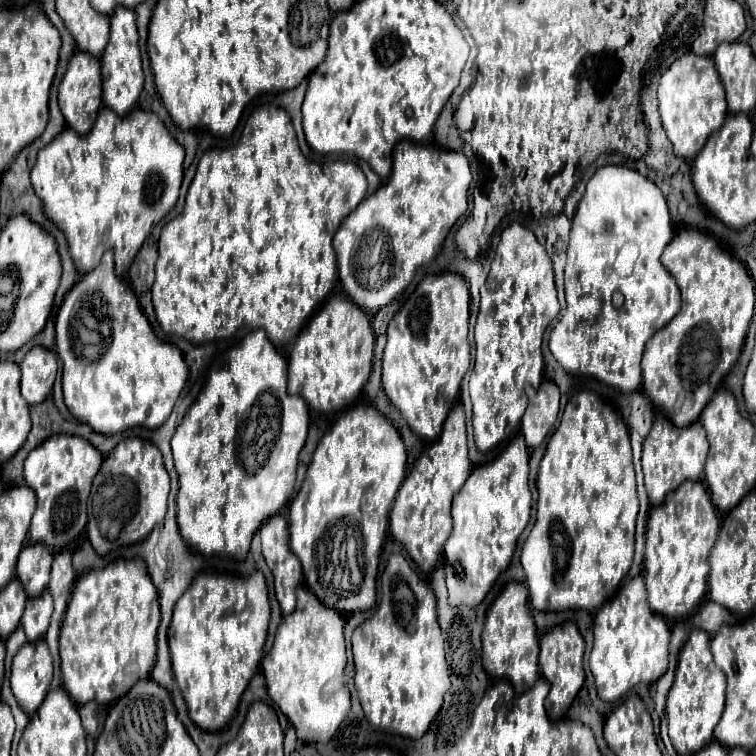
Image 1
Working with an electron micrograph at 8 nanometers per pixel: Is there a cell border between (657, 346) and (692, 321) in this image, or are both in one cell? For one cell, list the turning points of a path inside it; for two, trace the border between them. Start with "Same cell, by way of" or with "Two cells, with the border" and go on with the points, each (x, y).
Same cell, by way of (657, 352), (660, 357)

